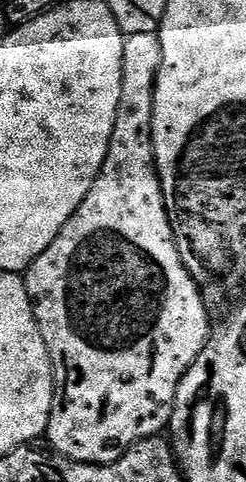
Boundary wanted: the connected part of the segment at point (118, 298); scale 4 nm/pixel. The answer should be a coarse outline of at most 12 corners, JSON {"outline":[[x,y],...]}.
{"outline":[[128,36],[91,192],[23,277],[52,453],[168,427],[209,339]]}

